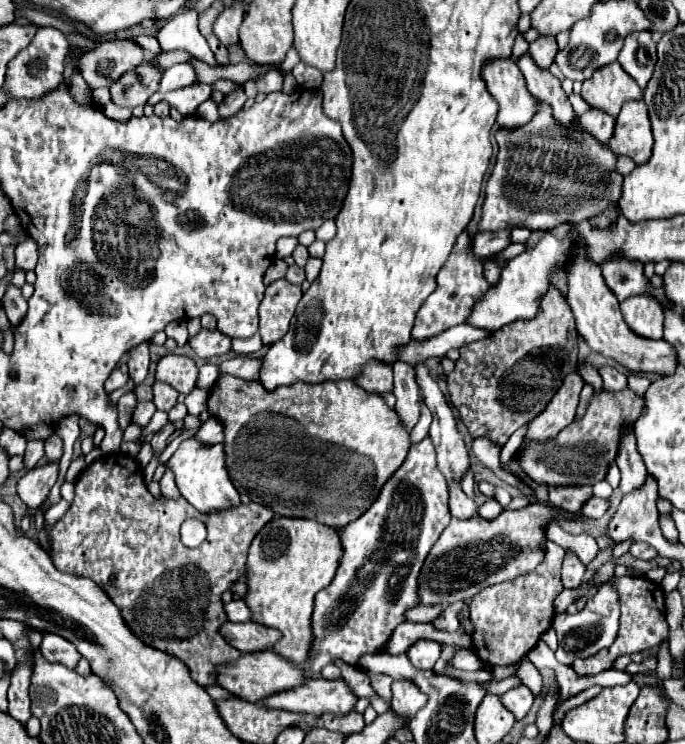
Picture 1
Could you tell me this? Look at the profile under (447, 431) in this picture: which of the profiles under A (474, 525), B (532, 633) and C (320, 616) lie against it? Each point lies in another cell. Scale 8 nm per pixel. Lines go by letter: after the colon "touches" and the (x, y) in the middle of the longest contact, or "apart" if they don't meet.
A: apart
B: apart
C: touches (436, 461)

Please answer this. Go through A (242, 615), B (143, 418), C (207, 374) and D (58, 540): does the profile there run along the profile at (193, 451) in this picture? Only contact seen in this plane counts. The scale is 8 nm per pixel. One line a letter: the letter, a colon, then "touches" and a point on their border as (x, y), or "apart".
A: apart
B: apart
C: apart
D: touches (207, 512)

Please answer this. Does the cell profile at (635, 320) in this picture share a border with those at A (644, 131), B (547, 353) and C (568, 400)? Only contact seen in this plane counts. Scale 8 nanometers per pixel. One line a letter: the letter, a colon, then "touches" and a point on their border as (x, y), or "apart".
A: apart
B: apart
C: apart

